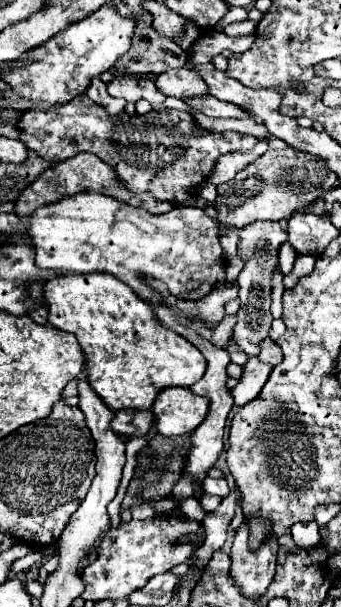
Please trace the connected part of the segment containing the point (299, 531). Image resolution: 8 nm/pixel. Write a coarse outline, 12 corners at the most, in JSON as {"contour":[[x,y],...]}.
{"contour":[[315,521],[298,522],[291,536],[298,547],[308,549],[320,543]]}

